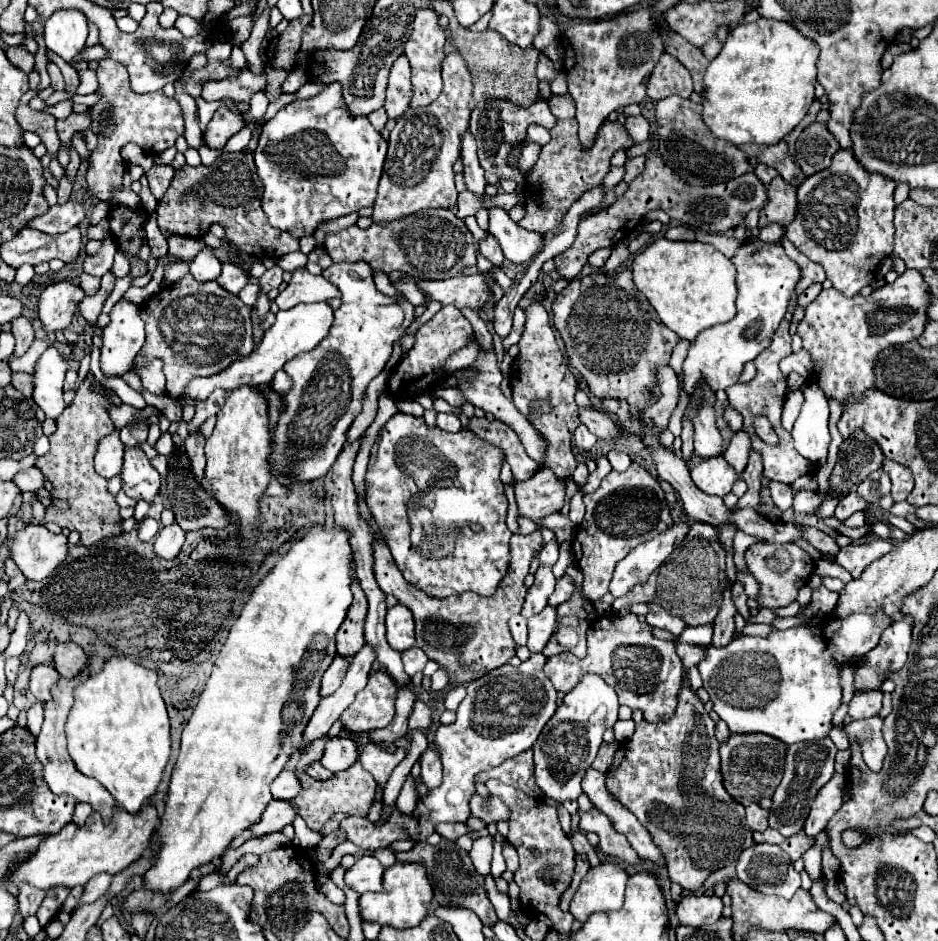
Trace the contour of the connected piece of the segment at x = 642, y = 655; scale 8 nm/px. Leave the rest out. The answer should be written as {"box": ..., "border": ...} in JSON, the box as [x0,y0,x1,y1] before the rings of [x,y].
{"box":[545,615,683,721],"border":[[[637,615],[597,617],[589,625],[585,659],[577,659],[571,653],[559,653],[549,657],[545,665],[545,675],[551,679],[553,687],[563,693],[569,693],[583,673],[601,675],[603,681],[617,691],[619,703],[631,709],[641,709],[647,721],[667,721],[667,717],[675,713],[675,701],[683,675],[681,659],[675,653],[675,643],[653,637],[653,629],[645,621],[639,621]]]}

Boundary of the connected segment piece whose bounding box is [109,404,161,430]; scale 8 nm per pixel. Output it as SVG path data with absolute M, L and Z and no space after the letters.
M121 404L119 406L111 405L109 415L115 421L115 428L120 430L127 424L143 420L152 415L160 417L161 411L153 406L147 406L145 409L139 410L127 404Z

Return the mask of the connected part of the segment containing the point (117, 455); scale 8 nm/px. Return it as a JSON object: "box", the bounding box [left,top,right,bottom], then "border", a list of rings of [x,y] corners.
{"box":[95,431,123,479],"border":[[[119,431],[111,433],[111,437],[103,437],[99,441],[99,449],[95,453],[95,469],[101,477],[111,479],[121,473],[123,465],[123,443],[119,439]]]}

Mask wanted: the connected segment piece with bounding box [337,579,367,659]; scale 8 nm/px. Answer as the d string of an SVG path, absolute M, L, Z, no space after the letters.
M355 579L355 585L351 585L351 589L353 589L353 603L337 633L337 655L345 659L353 657L365 645L363 623L367 615L367 599L357 579Z

